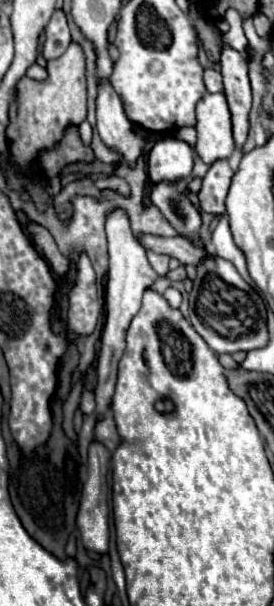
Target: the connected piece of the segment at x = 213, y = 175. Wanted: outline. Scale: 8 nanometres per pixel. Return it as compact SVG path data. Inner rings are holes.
M219 159L209 167L207 175L203 177L203 187L199 191L199 201L203 211L217 213L217 215L226 213L225 197L233 175L235 171L229 167L227 159Z

